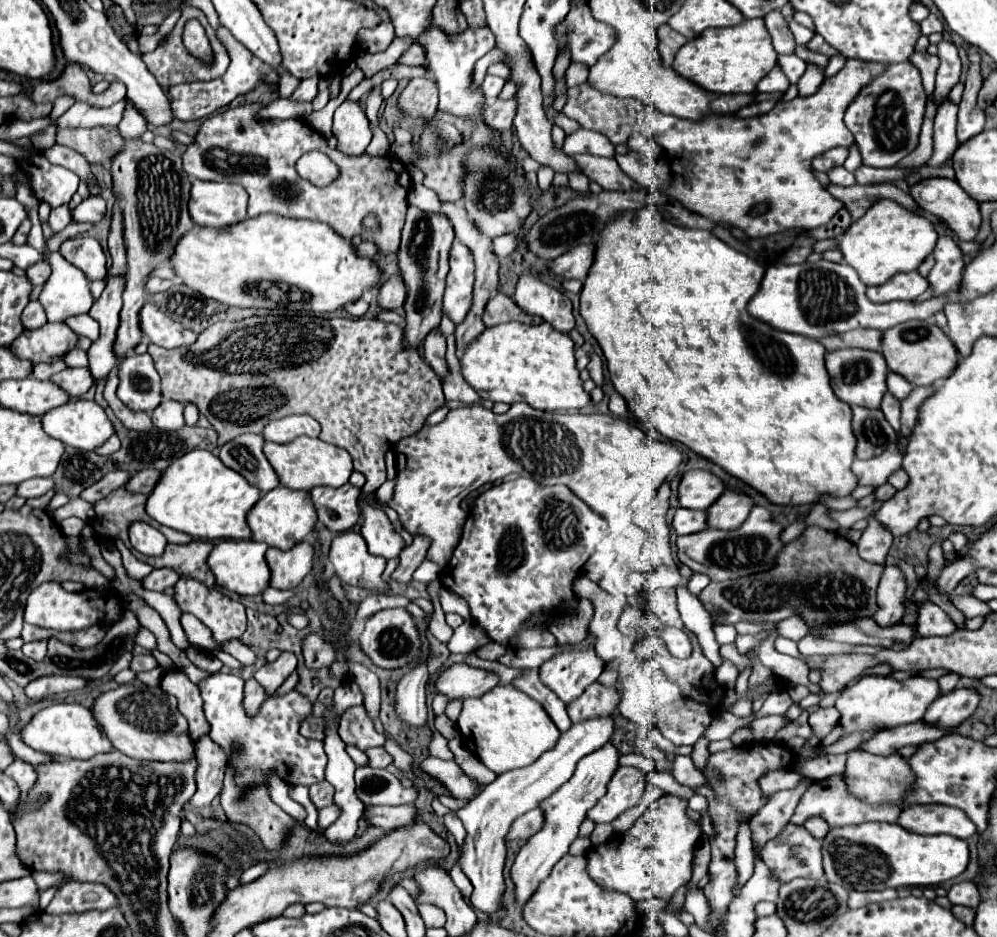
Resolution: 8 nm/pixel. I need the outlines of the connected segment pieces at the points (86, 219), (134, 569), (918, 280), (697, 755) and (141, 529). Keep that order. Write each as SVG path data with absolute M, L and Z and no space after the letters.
M88 197L76 209L72 209L72 217L76 223L100 223L106 213L106 201L102 197Z
M122 543L116 545L118 551L121 554L122 564L129 577L142 581L144 577L150 574L152 567L149 564L144 563L144 561L138 560Z
M910 271L910 273L896 273L886 283L868 287L866 295L872 303L888 303L896 299L912 301L918 295L922 295L926 287L928 287L928 281L918 271Z
M698 739L696 741L696 745L694 745L694 751L692 751L692 761L694 761L694 767L696 769L700 769L700 771L704 771L704 767L706 767L706 763L708 763L708 757L710 757L710 753L708 753L708 741L706 739Z
M134 521L130 525L130 543L142 555L162 555L166 547L166 537L152 525Z

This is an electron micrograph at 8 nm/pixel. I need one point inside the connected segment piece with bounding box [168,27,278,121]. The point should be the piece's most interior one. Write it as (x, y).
(190, 101)

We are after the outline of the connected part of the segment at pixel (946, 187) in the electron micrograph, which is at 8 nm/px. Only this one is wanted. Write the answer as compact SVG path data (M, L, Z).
M926 179L918 185L912 187L910 195L914 197L914 201L928 213L944 219L944 223L948 225L948 229L956 235L958 241L974 241L980 229L980 211L978 211L978 203L956 183L950 179Z

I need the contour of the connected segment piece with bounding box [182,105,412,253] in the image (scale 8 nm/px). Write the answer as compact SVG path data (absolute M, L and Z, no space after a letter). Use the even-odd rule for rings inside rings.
M242 105L206 119L196 135L196 143L192 143L182 157L186 173L202 181L240 183L248 193L250 217L276 213L290 219L322 221L346 239L362 235L366 241L378 243L380 253L398 251L408 213L408 191L412 185L408 169L392 155L390 159L388 155L372 157L368 153L358 159L340 155L340 151L330 149L326 139L310 129L302 119L254 121L252 117L260 111L260 107L262 105ZM314 149L326 153L340 169L338 179L326 187L312 185L296 171L296 161ZM370 213L380 221L378 231L368 231L362 225L364 217Z

